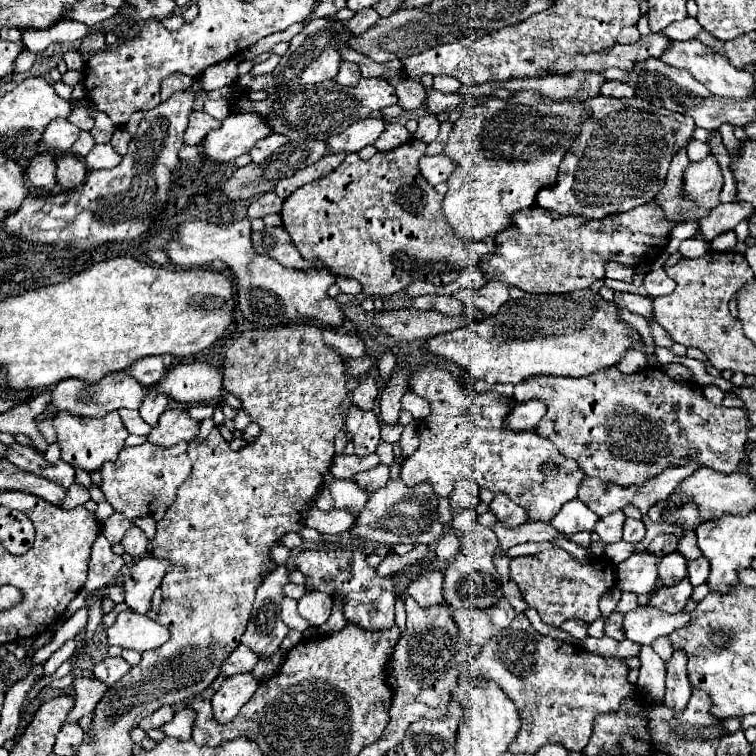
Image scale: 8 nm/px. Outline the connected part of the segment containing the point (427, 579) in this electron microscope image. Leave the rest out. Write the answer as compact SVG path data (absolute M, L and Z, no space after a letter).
M440 571L420 573L416 579L412 579L406 585L406 589L402 593L412 595L420 605L440 605L440 603L444 603L444 599L442 599L442 573Z

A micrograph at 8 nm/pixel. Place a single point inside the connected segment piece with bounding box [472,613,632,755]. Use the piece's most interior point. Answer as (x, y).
(559, 688)

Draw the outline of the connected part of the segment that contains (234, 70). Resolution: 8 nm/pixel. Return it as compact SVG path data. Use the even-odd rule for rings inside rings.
M234 59L216 63L216 65L208 67L202 73L204 91L212 91L212 89L226 87L226 85L234 85L236 81L238 81L238 63Z

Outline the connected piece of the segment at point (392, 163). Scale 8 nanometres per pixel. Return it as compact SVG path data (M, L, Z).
M410 139L408 143L404 143L404 145L400 145L400 147L392 149L392 151L376 153L376 155L374 155L372 159L368 159L368 161L362 161L362 159L358 157L358 153L350 153L338 169L334 169L332 173L328 173L328 175L324 175L324 177L320 177L320 179L316 179L316 181L312 181L312 183L308 183L308 185L302 185L302 187L296 189L290 197L286 197L286 199L284 199L284 205L282 205L282 213L280 213L280 215L282 215L282 225L284 225L284 229L290 233L292 243L294 243L294 247L300 251L300 255L302 255L306 261L310 261L310 259L320 259L320 261L326 265L326 269L328 269L332 275L336 275L336 277L352 277L352 279L358 279L358 281L362 283L362 293L364 293L364 295L374 295L374 297L378 297L378 295L380 295L380 297L394 295L396 291L402 291L406 285L410 285L410 283L414 283L414 281L430 281L430 283L434 283L434 285L448 285L448 283L456 281L458 275L460 275L464 269L476 265L476 263L478 263L478 255L472 253L472 251L468 251L466 243L454 233L454 227L446 221L446 217L444 217L444 213L442 213L442 199L444 199L444 197L442 197L440 193L436 193L436 189L430 187L428 181L424 181L424 177L422 177L422 173L420 173L420 169L418 169L418 161L420 161L420 157L424 155L424 151L426 151L426 143L424 143L424 141Z

